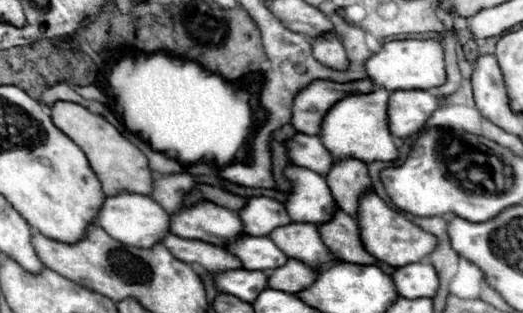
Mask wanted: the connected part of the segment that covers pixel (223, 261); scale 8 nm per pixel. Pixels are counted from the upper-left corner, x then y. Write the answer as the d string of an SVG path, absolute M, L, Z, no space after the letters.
M167 233L161 243L183 263L199 263L209 273L227 271L227 269L239 269L241 263L235 255L231 255L227 249L211 245L207 241L195 241L195 239L183 239L175 237L173 233Z

